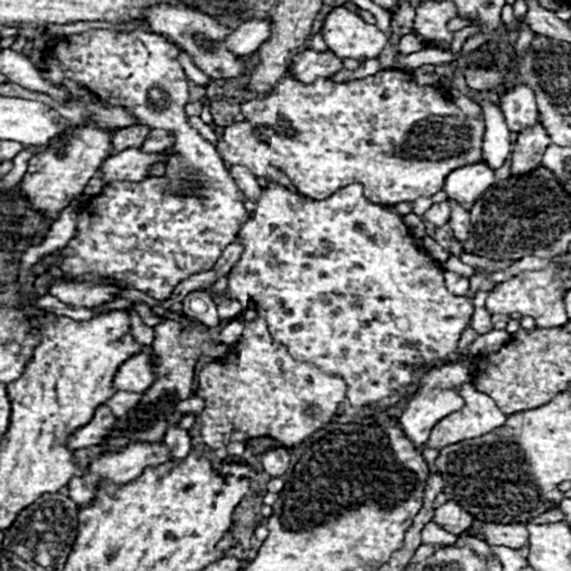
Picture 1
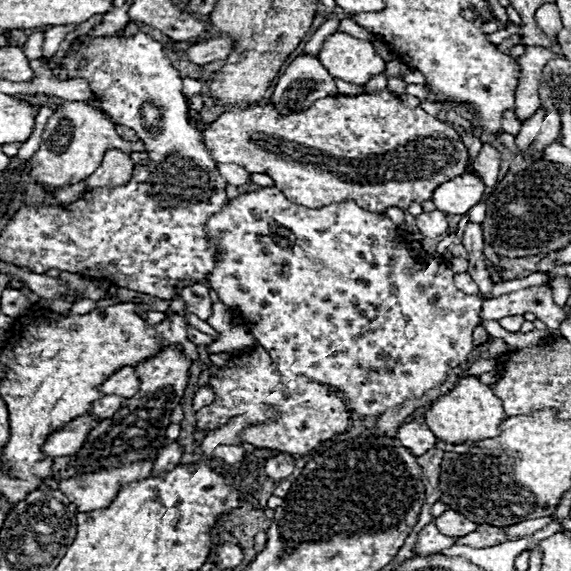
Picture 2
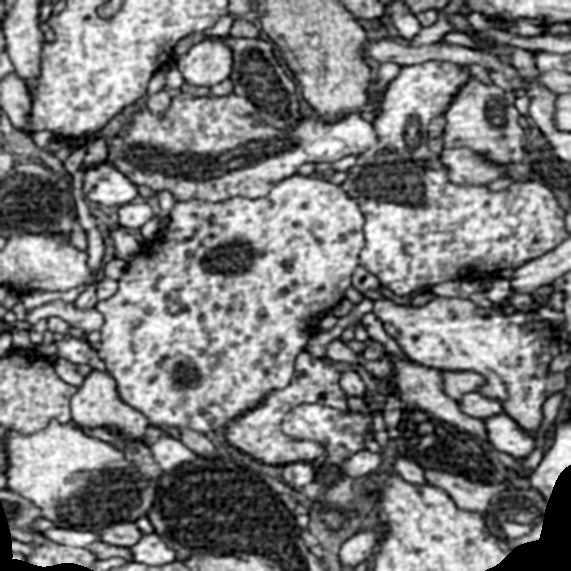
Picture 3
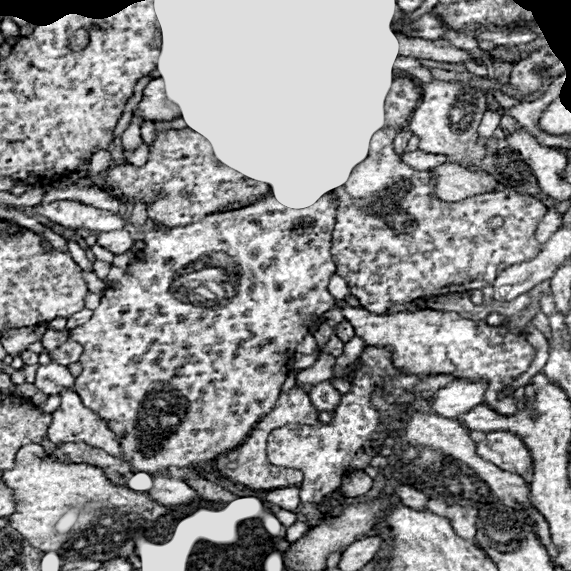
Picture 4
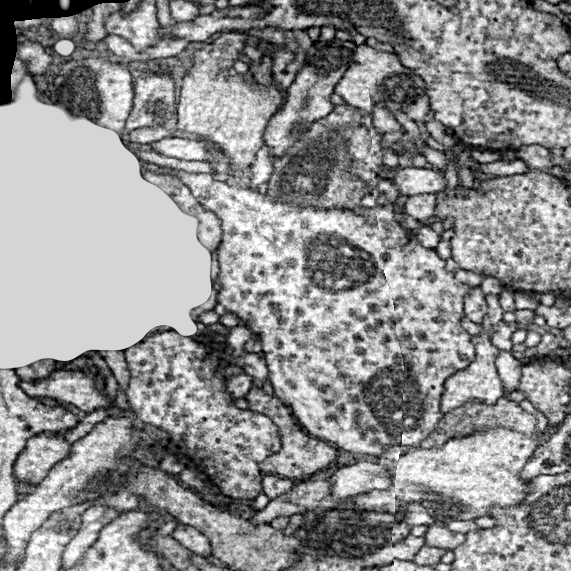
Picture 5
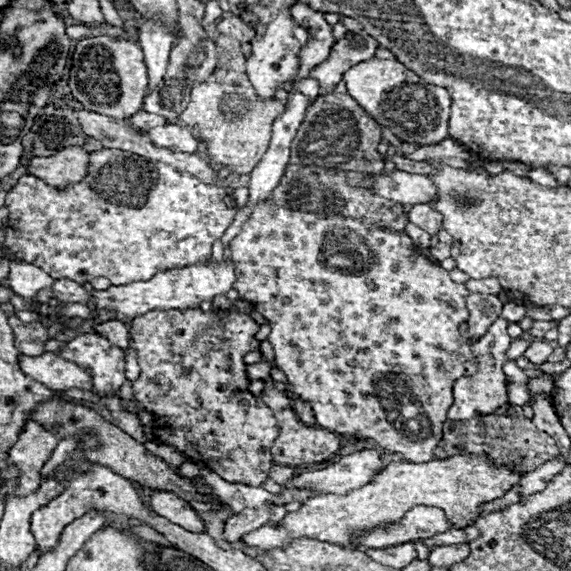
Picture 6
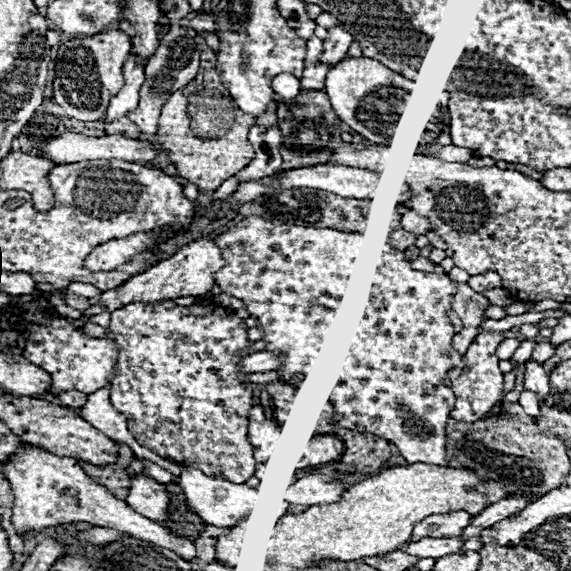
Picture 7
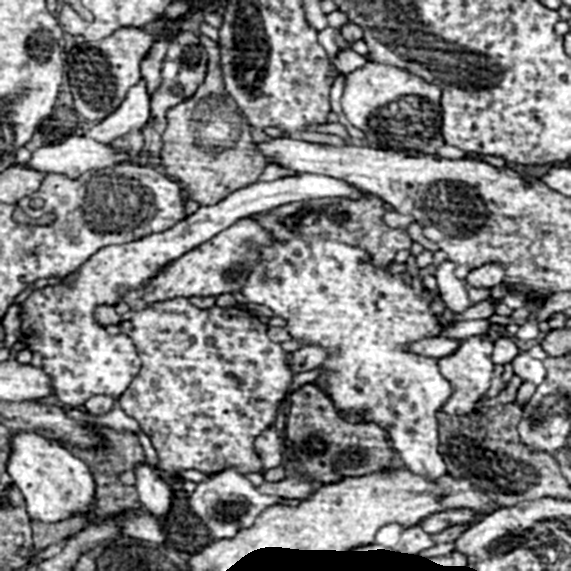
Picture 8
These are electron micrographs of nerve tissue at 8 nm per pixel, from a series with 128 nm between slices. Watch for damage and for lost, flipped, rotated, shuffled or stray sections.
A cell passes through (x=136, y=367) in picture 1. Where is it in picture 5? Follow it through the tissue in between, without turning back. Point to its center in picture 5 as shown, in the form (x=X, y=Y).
(x=78, y=390)

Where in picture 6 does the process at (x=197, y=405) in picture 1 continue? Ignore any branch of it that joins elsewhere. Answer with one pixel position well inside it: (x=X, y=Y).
(x=260, y=371)

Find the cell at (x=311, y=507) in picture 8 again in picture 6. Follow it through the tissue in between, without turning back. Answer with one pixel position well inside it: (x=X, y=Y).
(x=461, y=485)

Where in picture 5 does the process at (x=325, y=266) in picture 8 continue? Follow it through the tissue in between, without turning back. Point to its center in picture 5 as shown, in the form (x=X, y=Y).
(x=326, y=350)

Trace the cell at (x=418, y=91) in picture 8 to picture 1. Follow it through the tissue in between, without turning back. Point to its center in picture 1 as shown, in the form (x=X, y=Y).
(x=347, y=36)

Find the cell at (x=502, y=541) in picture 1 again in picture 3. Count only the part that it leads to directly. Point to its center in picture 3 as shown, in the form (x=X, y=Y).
(x=102, y=552)

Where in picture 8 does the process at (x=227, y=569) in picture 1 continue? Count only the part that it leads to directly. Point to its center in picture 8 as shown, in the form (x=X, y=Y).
(x=154, y=492)

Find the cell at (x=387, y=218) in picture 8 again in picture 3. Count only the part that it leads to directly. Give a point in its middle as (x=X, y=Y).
(x=134, y=216)

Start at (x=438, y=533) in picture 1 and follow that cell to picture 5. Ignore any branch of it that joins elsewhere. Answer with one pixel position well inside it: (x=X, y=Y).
(x=406, y=549)

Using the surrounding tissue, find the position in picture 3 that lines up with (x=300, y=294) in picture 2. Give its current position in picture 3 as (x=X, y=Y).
(x=265, y=288)

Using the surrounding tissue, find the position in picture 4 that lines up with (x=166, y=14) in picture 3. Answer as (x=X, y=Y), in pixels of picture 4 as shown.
(x=130, y=42)

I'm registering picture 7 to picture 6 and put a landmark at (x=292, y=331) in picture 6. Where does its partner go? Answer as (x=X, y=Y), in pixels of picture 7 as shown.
(x=270, y=329)

